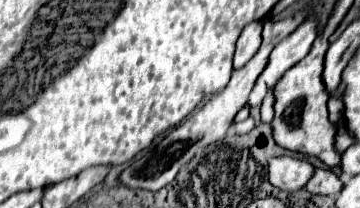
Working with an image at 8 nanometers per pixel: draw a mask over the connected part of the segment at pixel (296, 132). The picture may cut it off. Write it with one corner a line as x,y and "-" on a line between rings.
318,35
310,53
290,67
282,79
274,85
274,129
280,129
280,147
286,151
314,155
328,167
340,167
342,153
336,149
334,139
338,133
338,125
328,119
328,93
322,83
322,69
324,69
324,53
328,49
326,35

